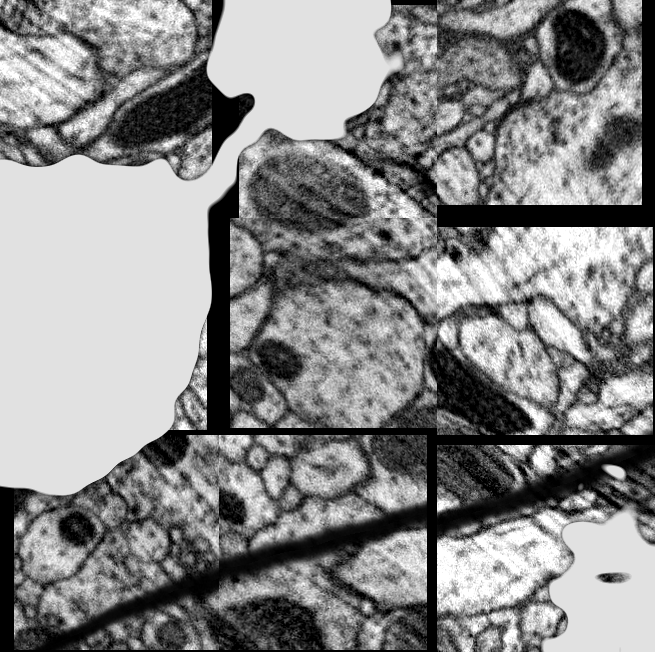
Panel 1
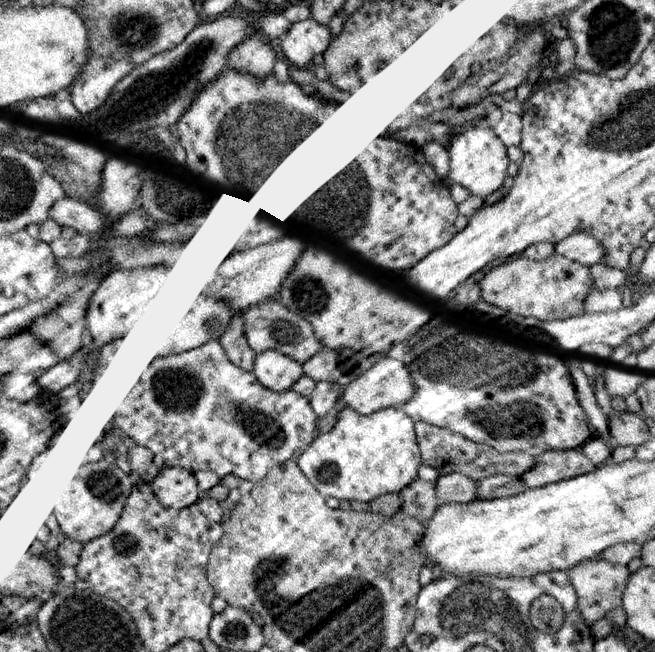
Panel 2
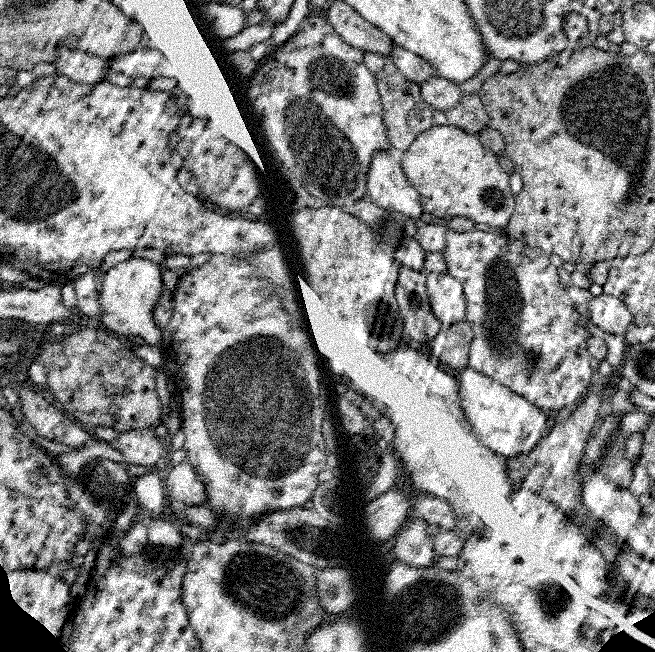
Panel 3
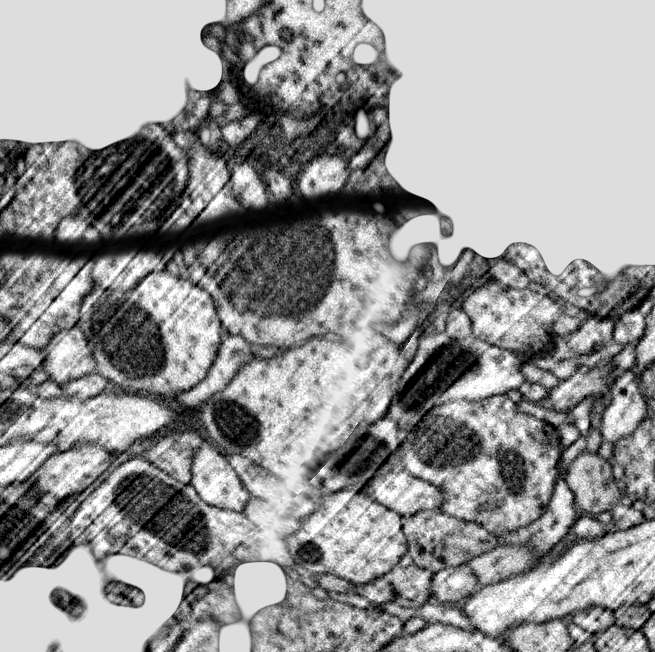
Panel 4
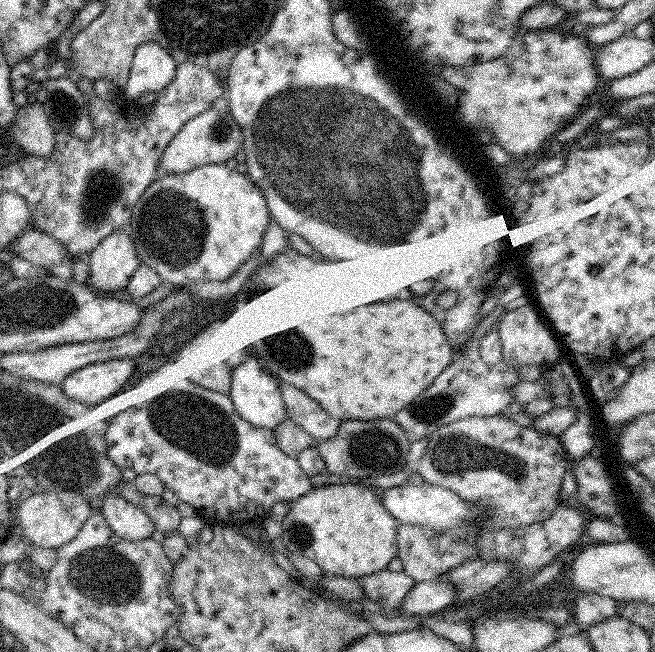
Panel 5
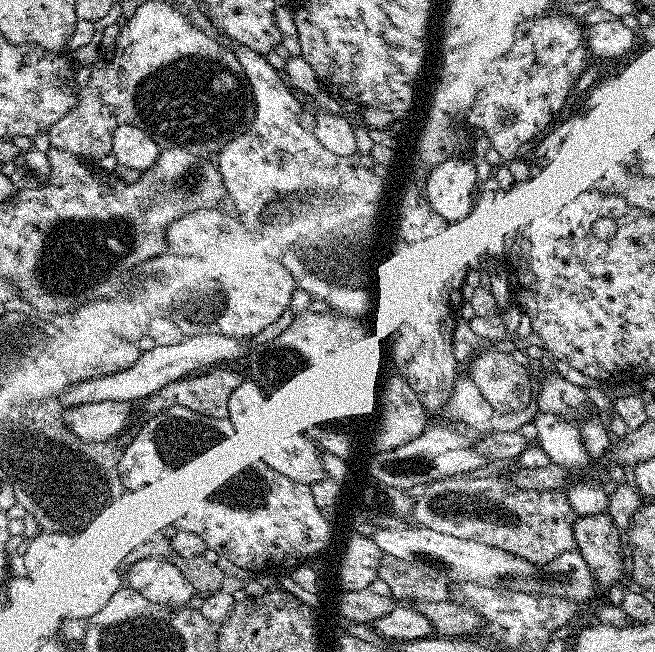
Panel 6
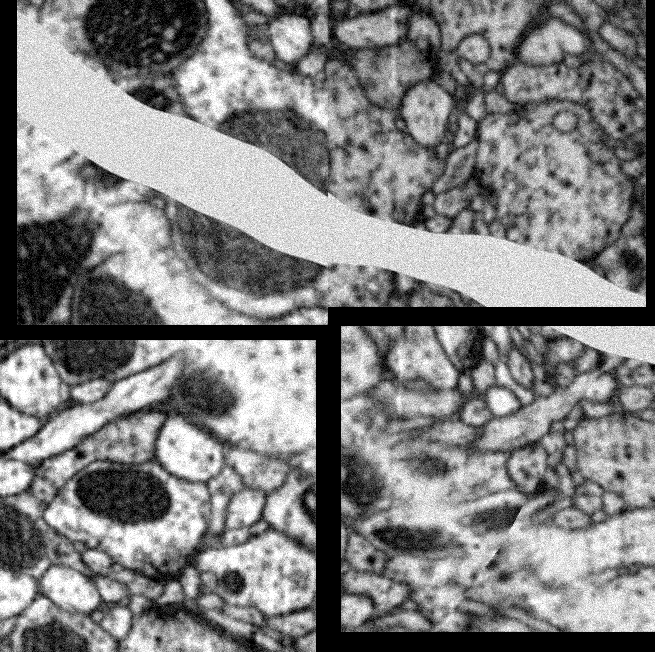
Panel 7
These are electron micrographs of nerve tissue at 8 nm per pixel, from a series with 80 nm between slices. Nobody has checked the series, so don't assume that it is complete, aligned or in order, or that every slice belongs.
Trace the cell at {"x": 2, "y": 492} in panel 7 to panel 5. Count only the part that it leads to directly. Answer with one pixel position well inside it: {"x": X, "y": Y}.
{"x": 90, "y": 385}

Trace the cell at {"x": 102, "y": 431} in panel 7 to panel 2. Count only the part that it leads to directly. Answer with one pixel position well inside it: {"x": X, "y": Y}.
{"x": 233, "y": 340}

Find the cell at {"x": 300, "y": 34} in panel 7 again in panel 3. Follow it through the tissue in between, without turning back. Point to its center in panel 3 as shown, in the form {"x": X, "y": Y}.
{"x": 185, "y": 485}

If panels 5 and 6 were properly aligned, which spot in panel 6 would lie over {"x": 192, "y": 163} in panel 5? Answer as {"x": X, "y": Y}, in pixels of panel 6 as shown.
{"x": 194, "y": 257}

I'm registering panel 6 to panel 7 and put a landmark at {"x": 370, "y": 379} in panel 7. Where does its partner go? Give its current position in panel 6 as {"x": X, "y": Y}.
{"x": 406, "y": 433}

